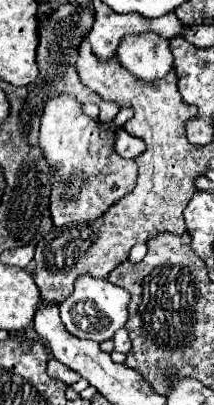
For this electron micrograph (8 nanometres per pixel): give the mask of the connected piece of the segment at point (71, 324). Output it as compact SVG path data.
M83 273L83 277L75 279L75 289L71 297L67 297L59 305L59 309L61 309L61 321L71 335L101 343L111 339L115 331L127 323L127 305L129 305L129 293L123 287L111 285L107 279L97 279L91 277L89 273Z

